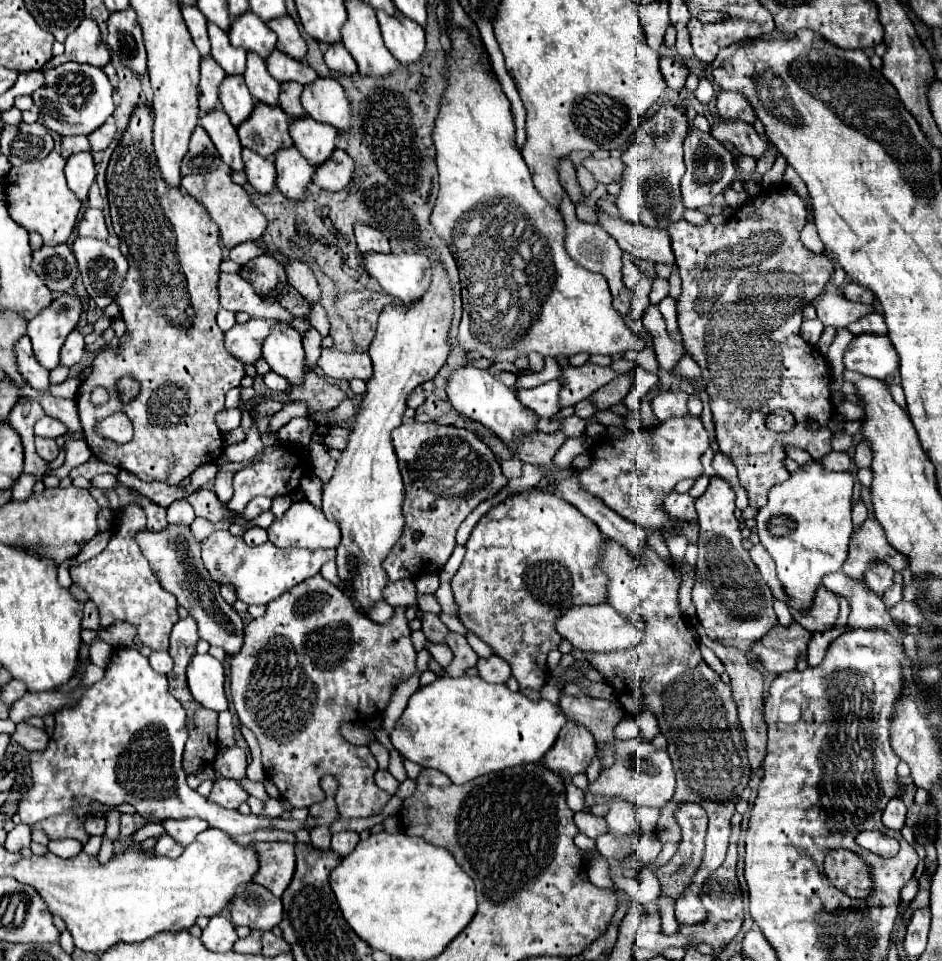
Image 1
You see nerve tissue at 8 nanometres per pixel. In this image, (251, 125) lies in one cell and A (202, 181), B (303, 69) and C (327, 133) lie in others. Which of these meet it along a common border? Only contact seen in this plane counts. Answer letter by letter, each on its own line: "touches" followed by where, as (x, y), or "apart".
A: apart
B: apart
C: touches (289, 132)

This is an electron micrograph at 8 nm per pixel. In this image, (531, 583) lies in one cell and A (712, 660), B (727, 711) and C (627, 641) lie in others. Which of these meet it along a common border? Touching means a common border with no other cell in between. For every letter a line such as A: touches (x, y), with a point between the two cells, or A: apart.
A: apart
B: touches (601, 570)
C: touches (568, 609)

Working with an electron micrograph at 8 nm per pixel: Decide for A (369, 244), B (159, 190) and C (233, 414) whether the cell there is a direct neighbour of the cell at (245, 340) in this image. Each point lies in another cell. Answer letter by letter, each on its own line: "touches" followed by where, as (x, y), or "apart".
A: apart
B: touches (231, 353)
C: apart

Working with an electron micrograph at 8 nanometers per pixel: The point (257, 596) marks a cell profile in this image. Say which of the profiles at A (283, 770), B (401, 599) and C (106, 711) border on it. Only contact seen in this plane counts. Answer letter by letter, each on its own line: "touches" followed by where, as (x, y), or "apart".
A: touches (291, 587)
B: apart
C: apart

